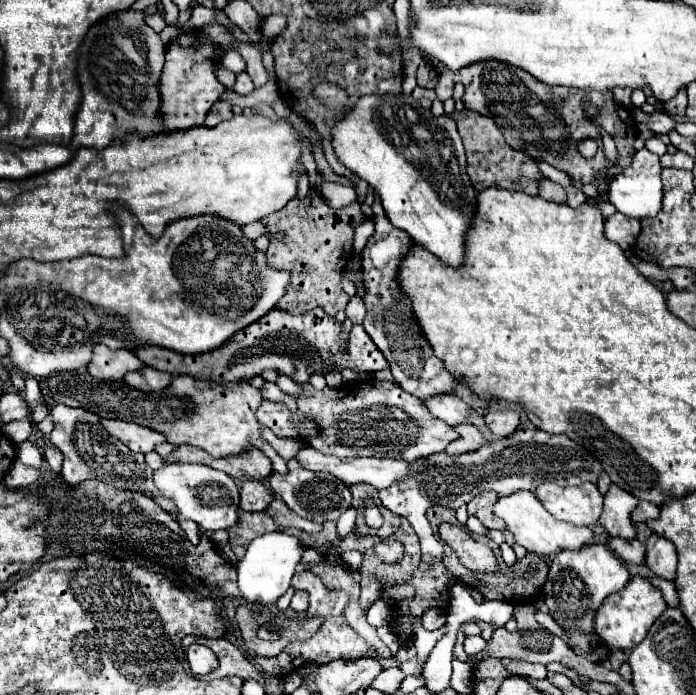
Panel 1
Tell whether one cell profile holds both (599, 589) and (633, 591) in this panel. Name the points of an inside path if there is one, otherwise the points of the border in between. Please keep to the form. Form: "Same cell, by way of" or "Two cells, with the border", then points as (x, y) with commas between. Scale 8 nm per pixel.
Two cells, with the border (594, 631), (593, 621), (595, 620), (599, 605), (609, 595), (623, 589), (631, 577)

